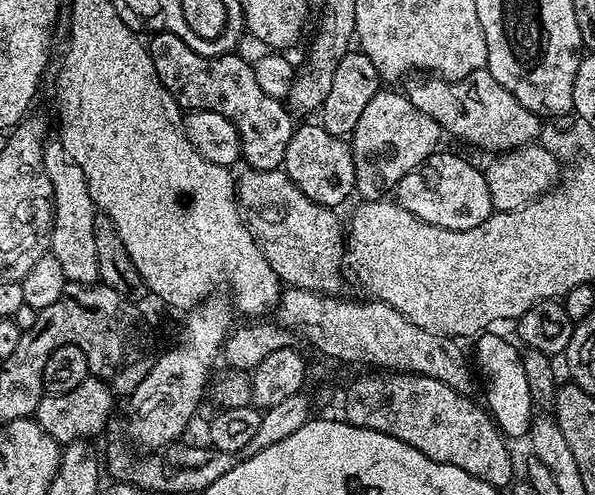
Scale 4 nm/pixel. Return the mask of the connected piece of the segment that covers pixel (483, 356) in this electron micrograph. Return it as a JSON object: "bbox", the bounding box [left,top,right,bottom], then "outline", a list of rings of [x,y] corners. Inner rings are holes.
{"bbox":[474,330,534,439],"outline":[[[486,330],[474,342],[476,343],[474,364],[479,379],[481,376],[484,382],[484,396],[486,398],[484,404],[494,423],[505,437],[509,439],[525,437],[529,433],[534,418],[534,405],[530,396],[521,351],[514,342],[513,345],[495,332],[494,330]]]}

